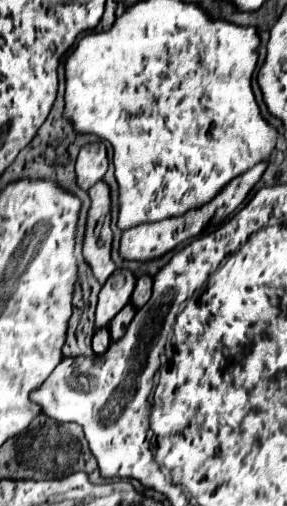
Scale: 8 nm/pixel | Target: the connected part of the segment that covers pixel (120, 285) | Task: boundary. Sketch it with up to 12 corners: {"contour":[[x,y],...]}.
{"contour":[[117,270],[101,288],[97,328],[129,302],[135,276]]}

